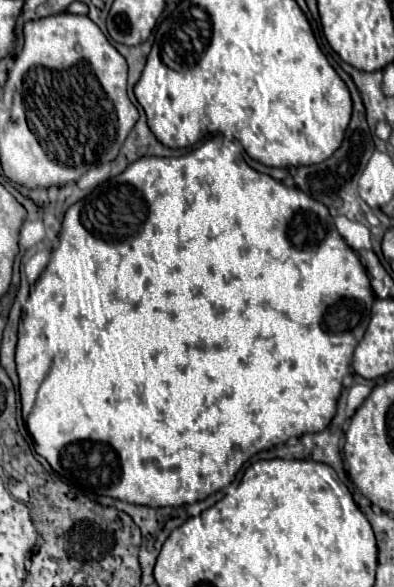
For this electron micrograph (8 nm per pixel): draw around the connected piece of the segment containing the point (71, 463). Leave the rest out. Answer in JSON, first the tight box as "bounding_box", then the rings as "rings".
{"bounding_box":[17,135,375,507],"rings":[[[214,135],[181,157],[141,157],[135,163],[131,163],[121,175],[99,185],[93,193],[89,193],[85,199],[77,201],[75,205],[71,205],[67,209],[65,219],[63,219],[63,229],[59,233],[59,247],[53,249],[49,265],[45,267],[45,271],[37,279],[37,283],[33,285],[33,291],[31,291],[31,295],[23,307],[23,315],[21,315],[21,323],[19,323],[21,339],[17,343],[17,373],[19,373],[19,393],[21,393],[21,405],[23,405],[23,419],[25,419],[27,429],[35,441],[35,451],[49,461],[53,471],[57,471],[59,475],[67,475],[65,479],[73,487],[83,491],[85,495],[109,495],[109,497],[115,497],[115,499],[121,499],[127,503],[147,505],[147,507],[177,507],[177,505],[187,505],[187,503],[207,499],[209,495],[213,495],[219,489],[223,489],[225,485],[229,485],[233,481],[235,473],[241,469],[241,465],[249,457],[253,457],[257,451],[285,443],[291,437],[301,437],[305,433],[323,431],[331,423],[331,419],[335,417],[337,399],[339,399],[341,387],[343,387],[341,381],[349,373],[347,365],[351,365],[353,351],[361,339],[361,333],[365,333],[365,327],[367,327],[369,317],[371,317],[373,301],[375,301],[375,293],[371,291],[369,277],[367,277],[359,257],[355,255],[355,251],[343,241],[343,237],[335,229],[335,223],[333,223],[333,217],[329,215],[329,209],[323,203],[311,199],[303,191],[299,191],[297,187],[289,189],[283,183],[275,181],[273,177],[251,169],[245,163],[237,143],[225,139],[223,135]]]}

